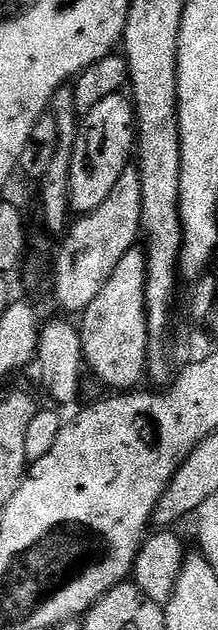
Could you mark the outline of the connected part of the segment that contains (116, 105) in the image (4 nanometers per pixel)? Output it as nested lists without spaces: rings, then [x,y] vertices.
[[[122,92],[101,99],[101,103],[86,110],[73,147],[73,161],[69,167],[71,207],[76,214],[91,213],[101,207],[105,199],[109,199],[113,183],[117,183],[124,170],[132,164],[133,150],[137,145],[136,129],[132,102]]]

